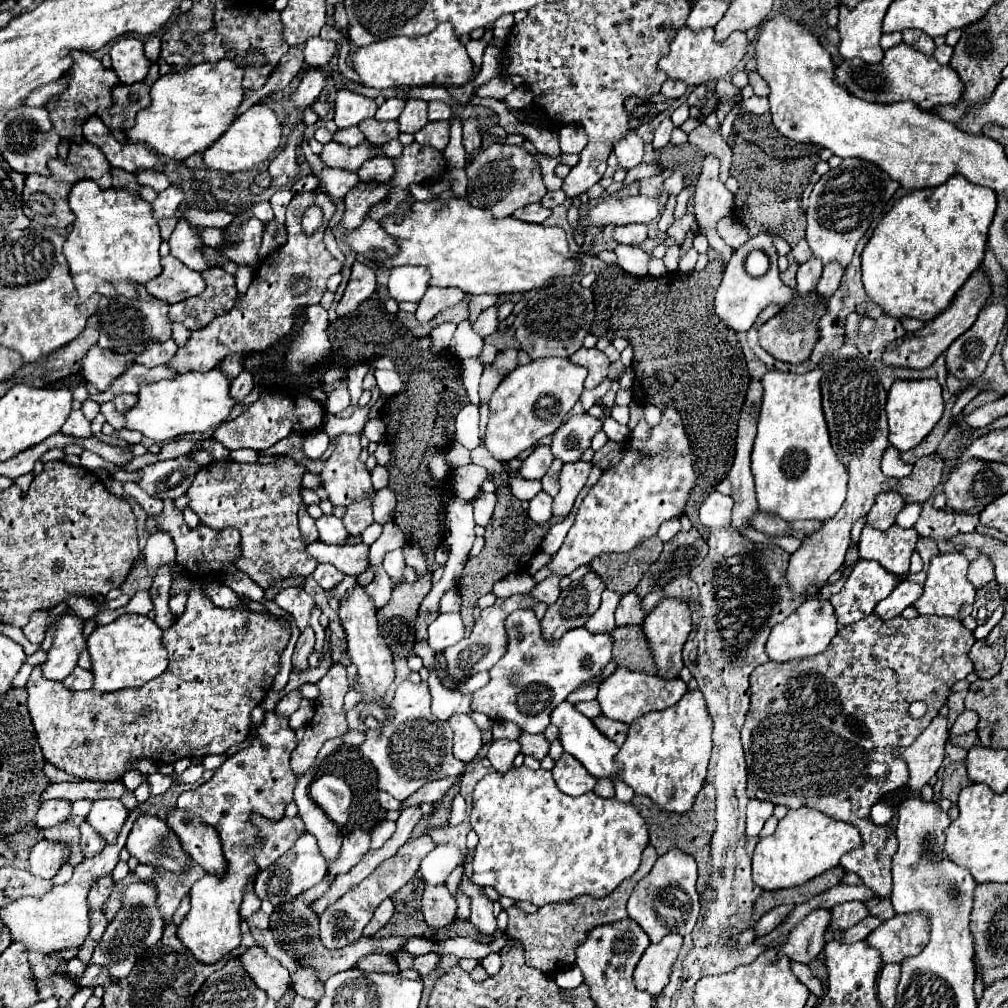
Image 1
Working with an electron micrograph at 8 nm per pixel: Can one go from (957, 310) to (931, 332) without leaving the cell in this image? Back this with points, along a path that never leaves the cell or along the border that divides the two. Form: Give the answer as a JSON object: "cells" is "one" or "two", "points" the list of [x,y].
{"cells":"one","points":[[943,321]]}

